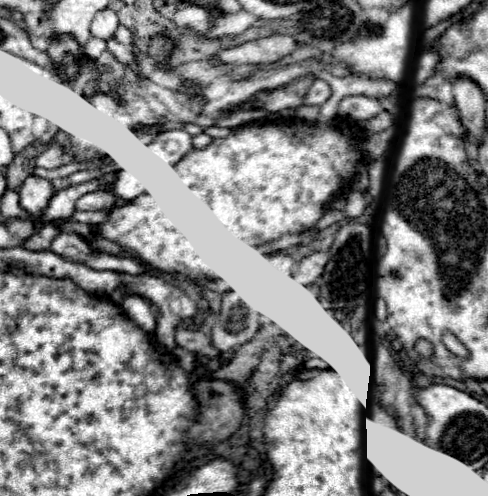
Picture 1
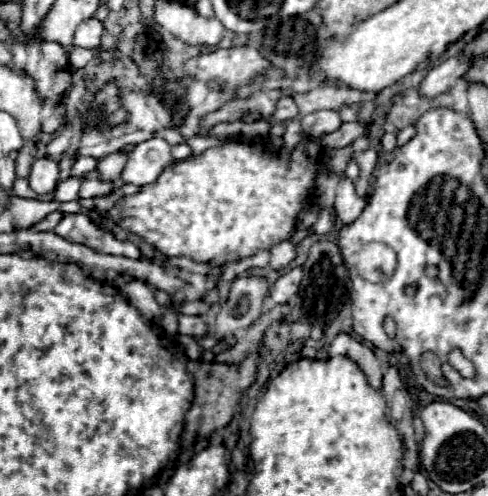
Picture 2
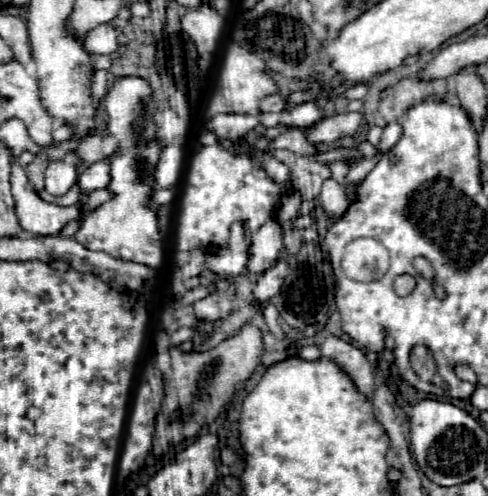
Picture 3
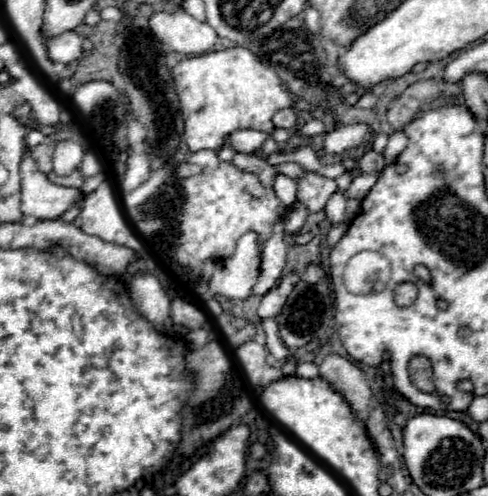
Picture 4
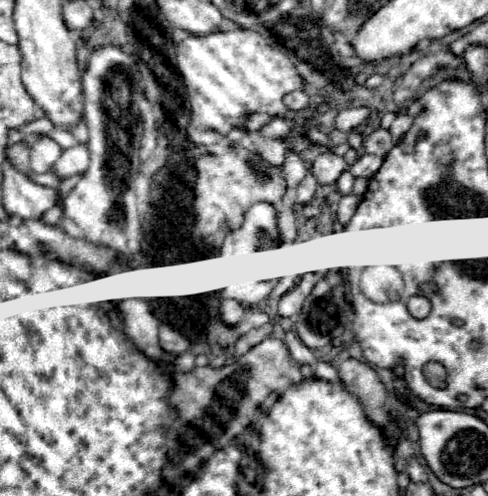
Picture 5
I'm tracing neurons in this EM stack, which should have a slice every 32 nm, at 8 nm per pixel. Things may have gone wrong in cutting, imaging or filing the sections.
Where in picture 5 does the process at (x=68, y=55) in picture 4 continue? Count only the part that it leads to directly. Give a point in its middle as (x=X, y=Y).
(x=77, y=13)

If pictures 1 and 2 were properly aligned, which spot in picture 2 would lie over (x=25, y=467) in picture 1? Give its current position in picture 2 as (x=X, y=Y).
(x=36, y=450)

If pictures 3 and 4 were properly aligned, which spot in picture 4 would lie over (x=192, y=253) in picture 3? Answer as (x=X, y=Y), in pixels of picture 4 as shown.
(x=202, y=270)

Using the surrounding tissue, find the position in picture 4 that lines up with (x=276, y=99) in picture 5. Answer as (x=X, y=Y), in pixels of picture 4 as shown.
(x=268, y=118)

